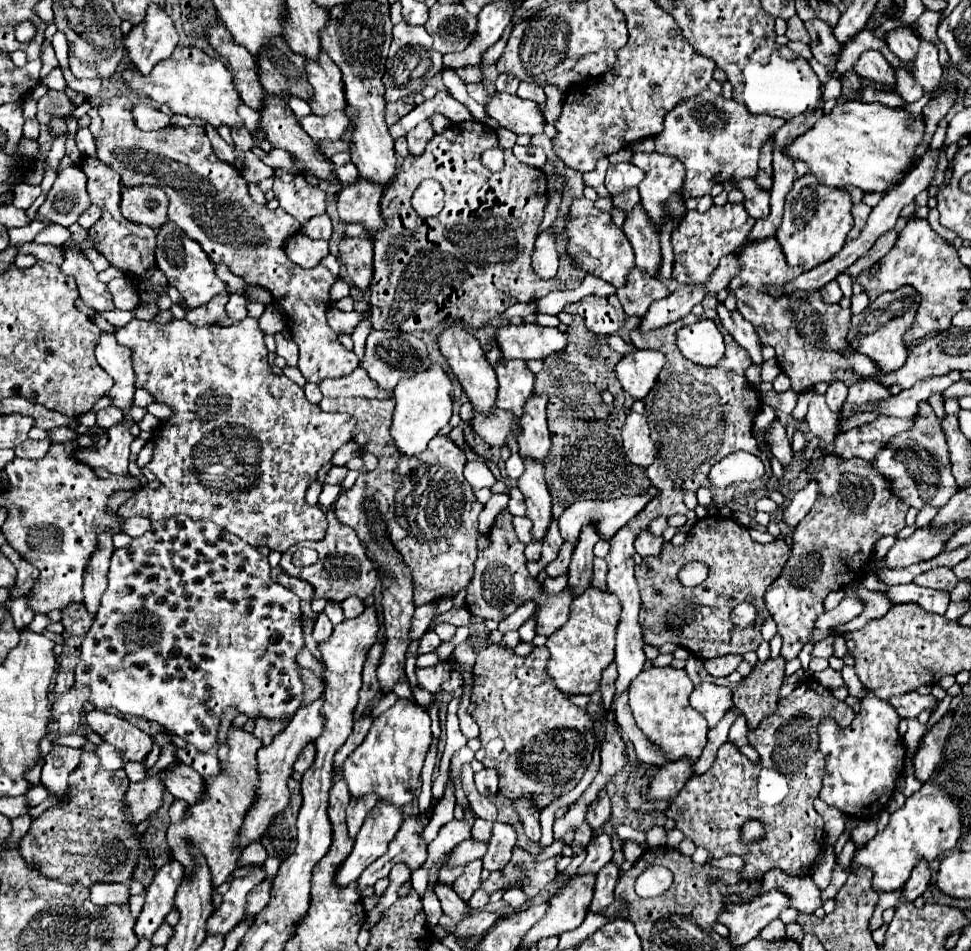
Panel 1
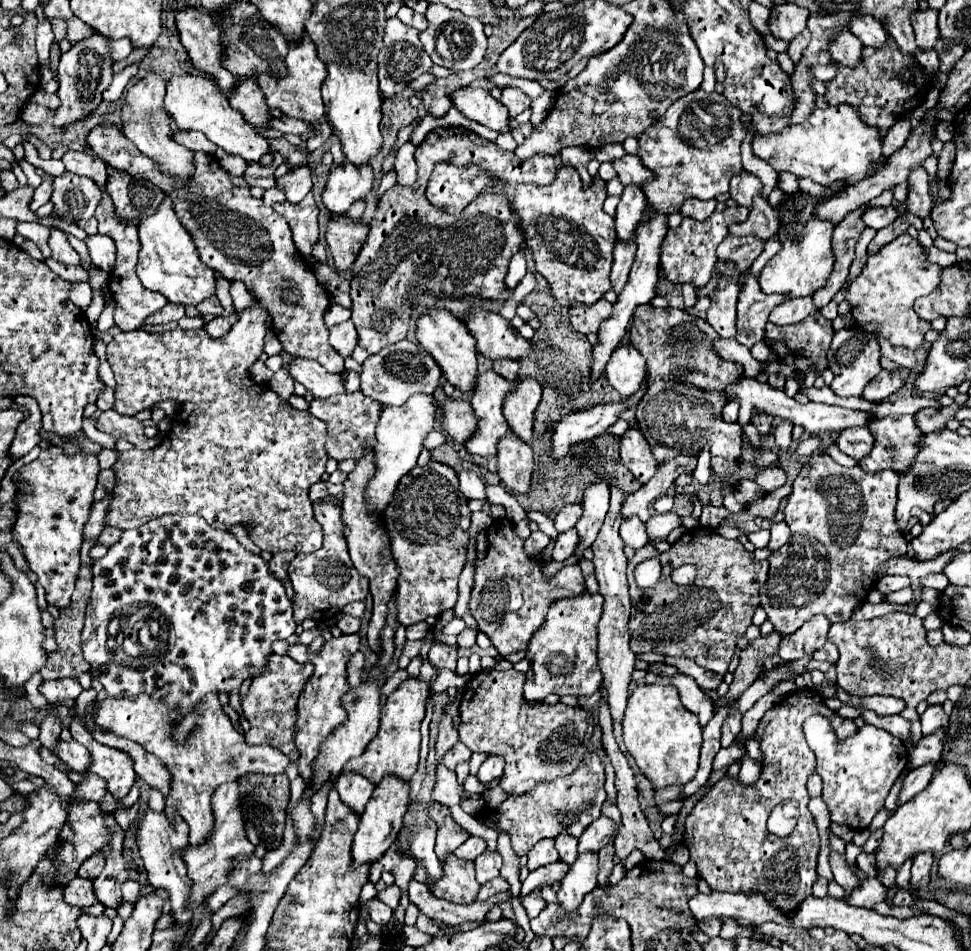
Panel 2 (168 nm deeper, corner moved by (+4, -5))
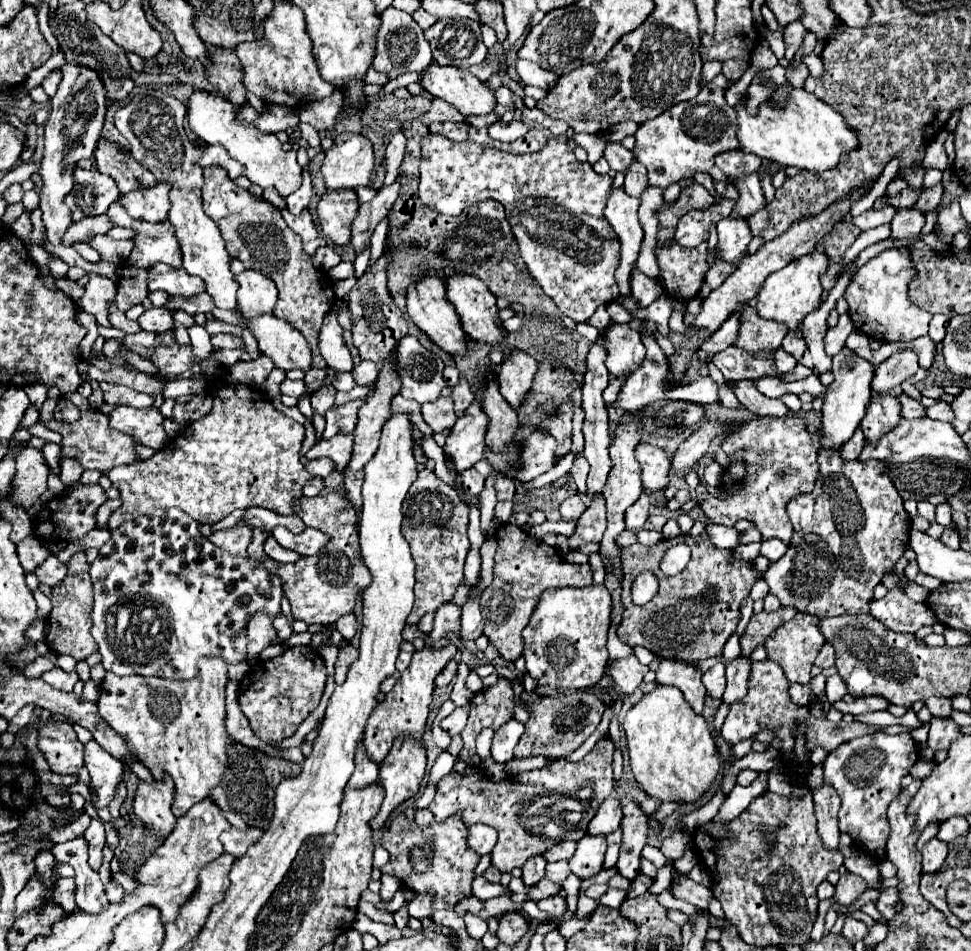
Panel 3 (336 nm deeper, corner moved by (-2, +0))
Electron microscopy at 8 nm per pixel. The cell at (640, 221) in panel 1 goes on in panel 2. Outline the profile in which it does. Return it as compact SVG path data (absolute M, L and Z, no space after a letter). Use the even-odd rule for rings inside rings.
M635 184L625 186L619 206L617 206L617 216L615 216L617 236L621 236L621 240L627 240L633 234L635 226L641 220L645 204L647 204L647 200L645 200L645 194L641 192L639 186L635 186Z

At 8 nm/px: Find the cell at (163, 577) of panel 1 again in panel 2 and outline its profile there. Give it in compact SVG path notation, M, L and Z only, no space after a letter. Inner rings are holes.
M165 514L153 522L143 524L141 528L133 528L133 530L125 530L119 538L119 542L115 542L113 546L109 546L107 554L99 560L93 562L93 592L87 604L87 614L85 614L85 628L83 628L83 654L85 660L91 664L91 672L97 674L97 678L101 680L103 688L107 690L109 696L137 696L137 692L149 692L149 696L153 696L153 700L161 700L165 704L173 704L175 708L181 708L181 714L189 714L193 710L193 706L207 694L207 692L219 692L219 690L233 690L239 688L241 682L247 676L257 676L265 670L265 662L267 662L267 654L271 654L271 642L275 642L277 638L289 638L291 634L295 634L295 620L293 620L293 608L291 602L285 594L283 584L269 572L267 562L245 550L229 532L225 530L215 530L211 528L205 520L201 520L201 516L197 514L189 514L189 516L181 516L181 514ZM113 618L121 620L121 628L117 632L115 638L111 638L107 626ZM109 640L115 640L115 646L109 644Z

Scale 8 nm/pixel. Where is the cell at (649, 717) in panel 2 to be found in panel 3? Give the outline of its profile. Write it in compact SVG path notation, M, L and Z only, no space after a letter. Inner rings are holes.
M657 685L627 711L623 723L631 769L639 785L661 801L699 801L719 773L719 757L707 721L687 707L677 687Z

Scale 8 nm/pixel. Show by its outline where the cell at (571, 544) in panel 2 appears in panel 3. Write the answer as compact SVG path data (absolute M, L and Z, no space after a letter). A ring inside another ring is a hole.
M595 497L577 521L575 533L569 537L569 549L579 549L585 543L599 543L605 531L605 523L605 503L601 497Z

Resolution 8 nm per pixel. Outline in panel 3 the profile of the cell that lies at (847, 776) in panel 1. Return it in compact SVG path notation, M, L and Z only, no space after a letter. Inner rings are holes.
M883 731L871 733L839 745L823 763L825 781L841 797L839 829L849 833L857 845L867 849L873 857L883 857L885 839L889 835L887 807L899 795L901 779L917 761L919 751L909 733L887 735Z

